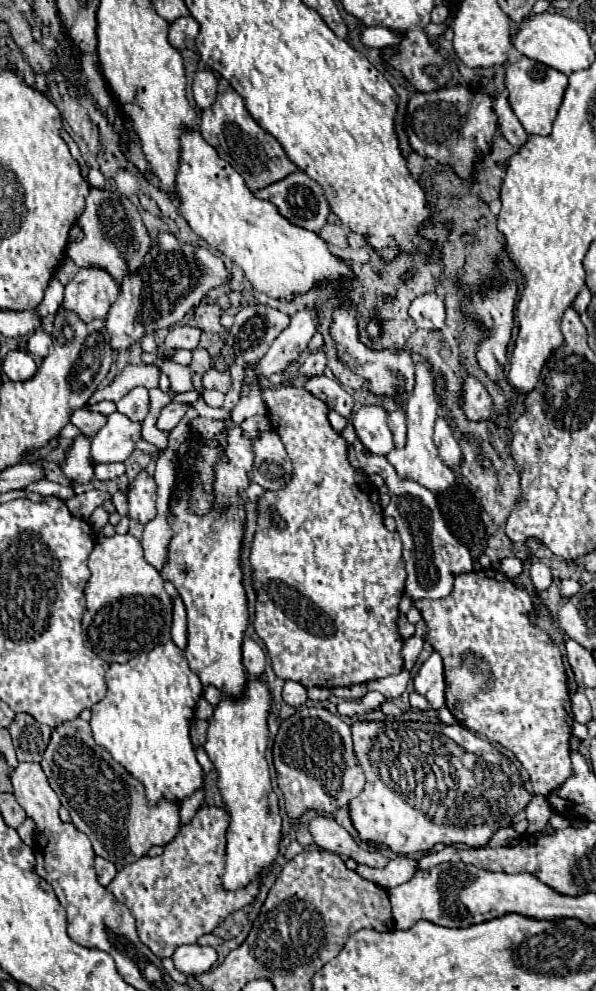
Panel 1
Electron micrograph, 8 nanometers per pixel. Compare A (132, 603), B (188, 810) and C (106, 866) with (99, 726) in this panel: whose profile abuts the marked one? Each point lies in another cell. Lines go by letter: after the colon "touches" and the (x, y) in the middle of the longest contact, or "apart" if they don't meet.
A: touches (140, 653)
B: touches (191, 794)
C: apart

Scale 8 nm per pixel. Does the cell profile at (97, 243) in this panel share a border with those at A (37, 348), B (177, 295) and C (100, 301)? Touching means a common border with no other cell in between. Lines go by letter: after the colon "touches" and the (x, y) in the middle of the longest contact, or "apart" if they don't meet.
A: apart
B: touches (140, 267)
C: touches (102, 270)

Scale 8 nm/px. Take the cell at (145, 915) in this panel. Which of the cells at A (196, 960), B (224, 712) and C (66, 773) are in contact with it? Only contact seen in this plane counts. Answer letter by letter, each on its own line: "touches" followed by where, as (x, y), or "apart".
A: touches (180, 946)
B: touches (224, 860)
C: touches (133, 862)

